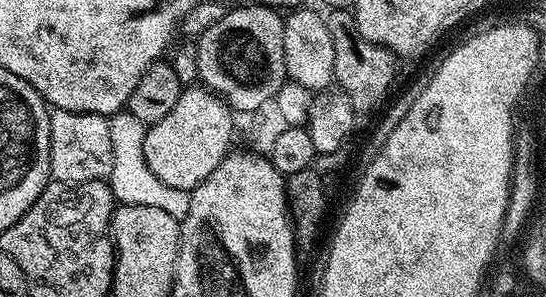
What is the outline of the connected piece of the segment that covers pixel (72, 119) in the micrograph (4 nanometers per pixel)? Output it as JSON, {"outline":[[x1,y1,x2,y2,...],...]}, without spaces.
{"outline":[[52,110,50,120,51,177,58,182,103,182,111,176,114,151,110,140,109,119,102,114,83,114]]}

